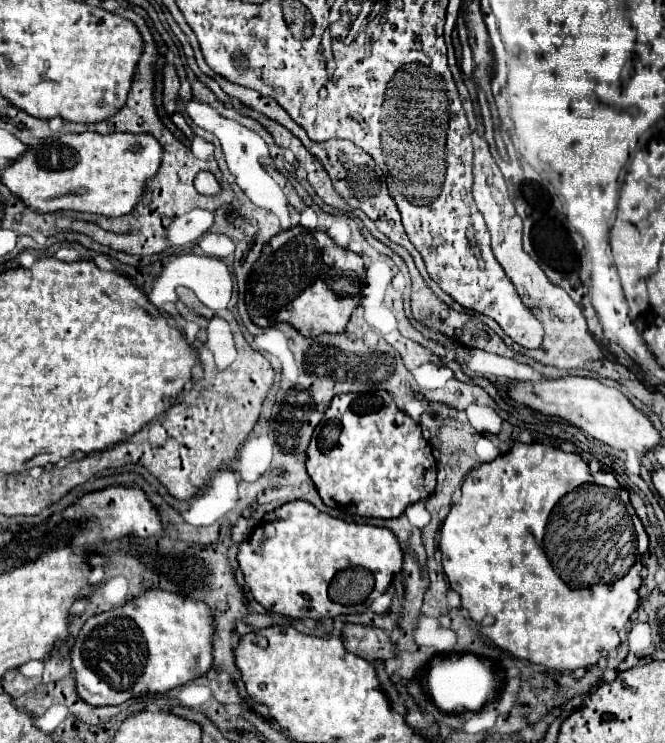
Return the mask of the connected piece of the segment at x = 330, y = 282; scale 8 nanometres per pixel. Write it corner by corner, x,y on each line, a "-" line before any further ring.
295,226
281,234
275,234
261,250
261,256
253,264
245,306
253,324
267,328
271,318
275,322
287,322
307,338
319,334
339,334
345,330
351,312
359,306
365,280
365,264
359,254
353,254
319,230

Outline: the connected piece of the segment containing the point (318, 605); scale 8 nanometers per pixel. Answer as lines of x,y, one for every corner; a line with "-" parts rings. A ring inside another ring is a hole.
293,500
263,516
263,522
251,532
249,540
239,544
237,562
245,588
267,612
299,620
307,616
323,620
335,610
327,594
329,582
347,566
363,566
373,572
375,588
365,600
365,608
383,614
383,600
389,594
391,580
401,572
403,554
387,528
345,522
319,512
305,500

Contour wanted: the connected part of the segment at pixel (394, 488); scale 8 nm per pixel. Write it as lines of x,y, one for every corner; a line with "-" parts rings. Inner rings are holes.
385,390
335,396
311,436
305,468
327,506
345,506
353,508
359,516
375,518
397,518
409,504
431,496
437,476
431,446
423,438
419,424
415,424
403,410
399,410

